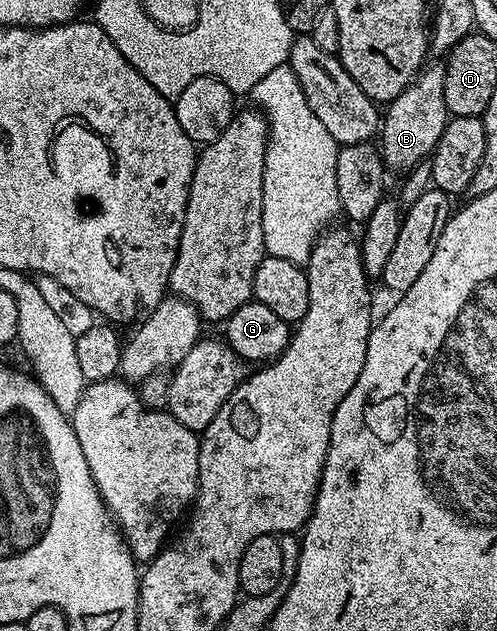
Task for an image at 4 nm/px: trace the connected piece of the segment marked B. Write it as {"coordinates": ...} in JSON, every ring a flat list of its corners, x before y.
{"coordinates":[[443,63,432,64,420,69,415,80,408,85,398,98,387,105,382,116,378,133,378,151,384,157,389,169,397,168,400,174,407,173,415,164,425,163,436,150,436,144,442,138,442,130,446,130,450,119,443,94,444,71]]}

